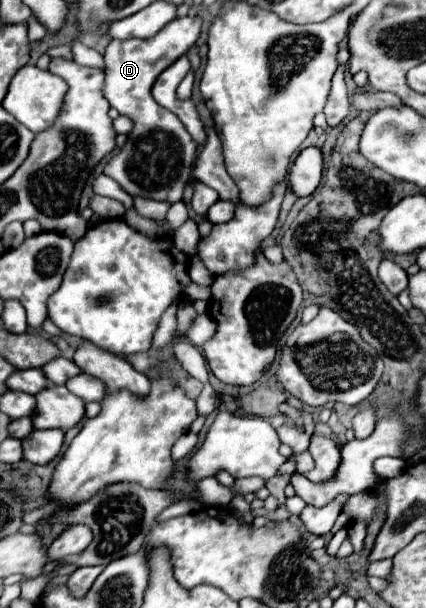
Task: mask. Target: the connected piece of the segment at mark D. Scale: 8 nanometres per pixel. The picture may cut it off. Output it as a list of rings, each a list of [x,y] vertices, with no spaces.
[[[174,18],[156,36],[148,40],[112,40],[106,48],[106,80],[104,98],[122,116],[134,122],[126,144],[104,168],[104,174],[114,178],[122,190],[130,196],[142,196],[152,200],[162,200],[168,204],[180,202],[186,182],[192,178],[192,168],[198,152],[198,144],[186,132],[180,118],[166,108],[162,108],[152,98],[152,86],[156,78],[176,62],[186,50],[198,40],[202,28],[202,18]]]

